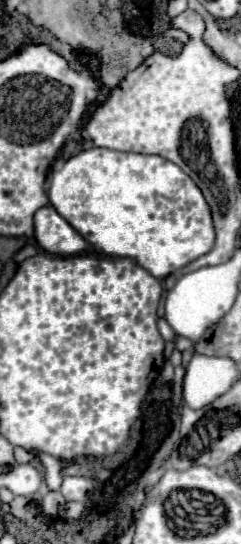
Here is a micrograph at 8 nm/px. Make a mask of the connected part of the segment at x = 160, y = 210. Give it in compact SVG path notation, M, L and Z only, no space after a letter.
M92 147L92 149L86 149L82 153L78 153L76 157L70 157L60 169L56 169L52 175L50 175L50 185L52 185L52 193L48 189L48 197L50 197L50 203L56 207L56 211L100 253L104 255L110 255L110 257L132 257L136 259L136 263L140 267L144 267L152 277L156 279L164 279L166 275L172 275L176 273L178 269L182 269L184 265L188 265L190 261L198 259L200 255L208 253L212 247L214 247L214 223L212 223L212 213L210 213L210 207L202 195L202 191L196 187L196 183L192 183L192 179L180 171L178 165L174 165L172 161L164 159L164 157L158 157L158 155L140 155L140 153L122 153L122 151L112 151L112 149L98 149L98 147Z

